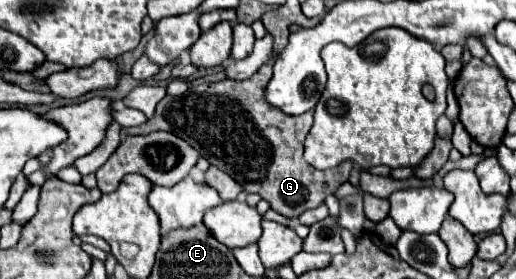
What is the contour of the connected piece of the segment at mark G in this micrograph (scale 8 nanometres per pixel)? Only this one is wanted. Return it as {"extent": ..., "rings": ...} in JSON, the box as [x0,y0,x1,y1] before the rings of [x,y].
{"extent":[126,64,352,218],"rings":[[[264,64],[252,78],[248,80],[220,80],[220,82],[206,82],[200,86],[192,86],[186,94],[182,96],[164,96],[160,104],[156,106],[154,116],[136,128],[126,128],[126,134],[150,134],[156,130],[168,130],[190,142],[194,148],[200,150],[200,154],[214,166],[222,168],[228,172],[236,182],[242,184],[246,192],[256,192],[260,194],[272,210],[286,218],[300,216],[304,210],[316,208],[324,202],[328,194],[334,194],[340,184],[344,184],[350,176],[352,162],[346,160],[340,166],[332,170],[316,170],[302,158],[304,150],[304,138],[312,126],[314,120],[314,110],[308,110],[306,114],[300,116],[290,116],[282,114],[280,110],[274,110],[266,102],[266,82],[270,82],[272,74],[272,64]]]}

